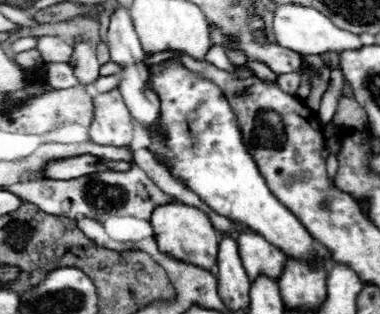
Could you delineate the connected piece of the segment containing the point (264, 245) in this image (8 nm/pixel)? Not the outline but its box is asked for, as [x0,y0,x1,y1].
[236,228,286,280]

